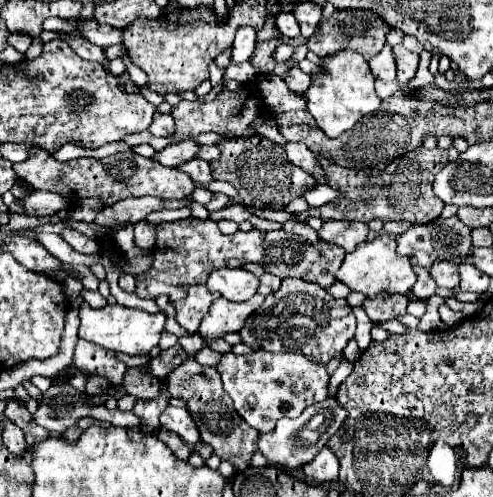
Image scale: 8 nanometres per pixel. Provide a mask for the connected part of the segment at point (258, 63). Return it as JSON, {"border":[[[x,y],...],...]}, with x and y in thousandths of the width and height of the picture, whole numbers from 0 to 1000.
{"border":[[[562,76],[558,80],[546,80],[546,85],[533,85],[521,93],[517,101],[517,113],[513,113],[513,137],[521,141],[521,149],[550,149],[554,137],[558,137],[558,121],[550,117],[554,101],[562,97]]]}

